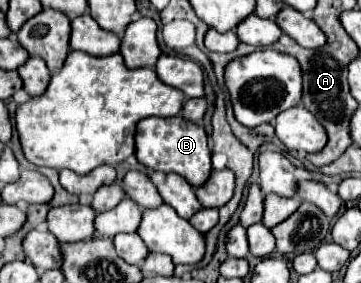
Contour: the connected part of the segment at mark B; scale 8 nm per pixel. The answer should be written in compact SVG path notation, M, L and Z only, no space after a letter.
M183 116L175 118L145 118L137 124L135 134L137 160L147 168L159 172L175 172L183 176L193 188L203 186L211 176L211 150L207 146L207 134L195 122L185 120Z

